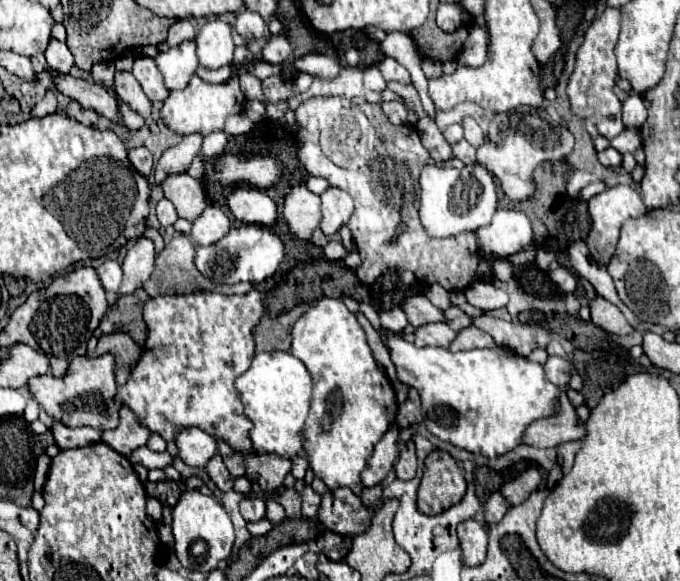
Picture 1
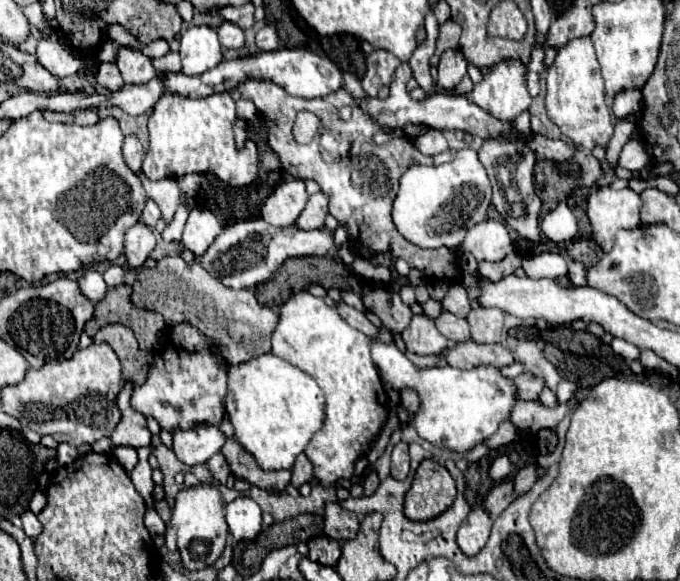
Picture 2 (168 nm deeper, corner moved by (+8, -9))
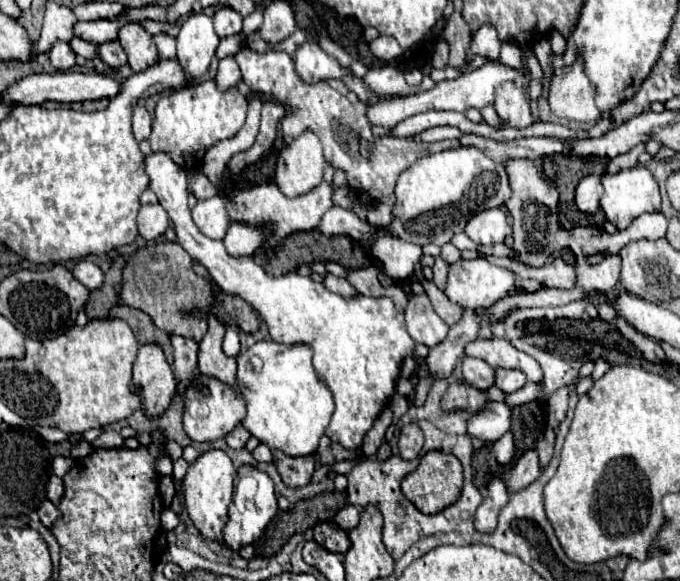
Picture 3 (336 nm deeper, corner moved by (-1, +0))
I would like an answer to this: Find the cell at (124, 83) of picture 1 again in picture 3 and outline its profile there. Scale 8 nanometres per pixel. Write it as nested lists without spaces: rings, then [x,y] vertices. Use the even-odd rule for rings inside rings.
[[[110,41],[100,45],[100,59],[110,65],[112,69],[120,69],[122,65],[126,65],[126,53],[124,49],[120,49],[118,41]]]

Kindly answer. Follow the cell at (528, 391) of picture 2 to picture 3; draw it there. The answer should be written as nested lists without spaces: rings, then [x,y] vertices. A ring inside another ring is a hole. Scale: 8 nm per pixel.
[[[496,369],[496,387],[504,393],[514,393],[526,385],[526,375],[518,369]]]

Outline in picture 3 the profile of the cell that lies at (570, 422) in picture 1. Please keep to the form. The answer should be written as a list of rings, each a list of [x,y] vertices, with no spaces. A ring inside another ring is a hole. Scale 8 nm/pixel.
[[[492,401],[492,405],[488,405],[488,409],[480,413],[480,417],[470,417],[468,423],[468,433],[488,443],[498,441],[508,429],[510,429],[510,407],[506,403],[496,401]]]

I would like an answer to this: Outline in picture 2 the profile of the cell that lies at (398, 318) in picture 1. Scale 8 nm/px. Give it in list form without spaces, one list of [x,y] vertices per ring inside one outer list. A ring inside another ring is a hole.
[[[343,290],[343,292],[341,292],[341,298],[343,298],[343,302],[347,302],[349,306],[353,306],[353,308],[365,312],[365,306],[363,306],[359,294],[355,294],[355,292],[351,292],[351,290]]]

